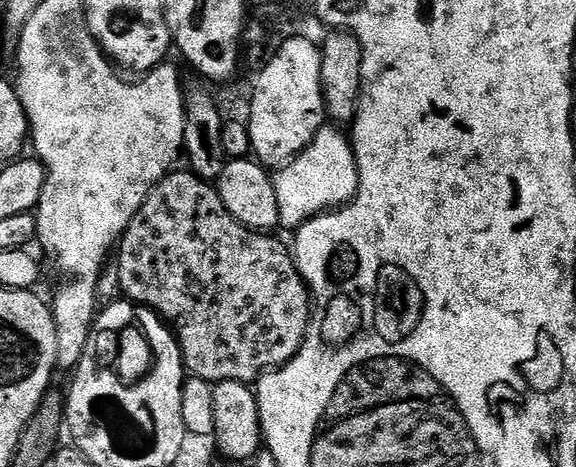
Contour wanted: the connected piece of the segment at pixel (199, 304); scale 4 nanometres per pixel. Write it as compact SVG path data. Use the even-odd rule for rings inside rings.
M169 172L163 180L146 196L142 208L130 220L130 224L120 236L116 258L116 274L120 277L120 286L124 289L123 297L139 305L148 306L156 311L176 335L176 343L180 345L180 354L184 358L184 369L193 378L201 378L210 383L243 382L255 383L270 370L285 366L299 352L308 331L308 321L312 318L312 295L303 276L298 272L296 259L287 245L283 246L271 233L248 230L222 204L220 193L211 181L204 181L191 172L176 174Z

